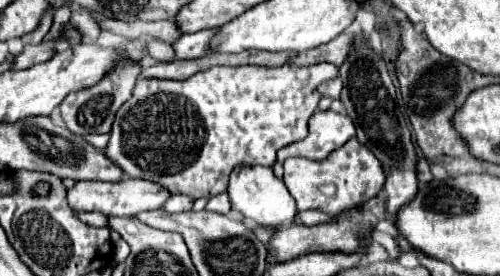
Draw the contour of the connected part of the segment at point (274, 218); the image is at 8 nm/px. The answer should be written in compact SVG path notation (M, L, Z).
M248 165L236 167L230 173L228 195L230 195L232 207L238 209L244 217L252 219L258 225L282 227L282 225L294 223L296 203L294 203L292 195L288 193L288 189L284 187L284 181L280 181L280 179L274 177L271 167L248 167Z

